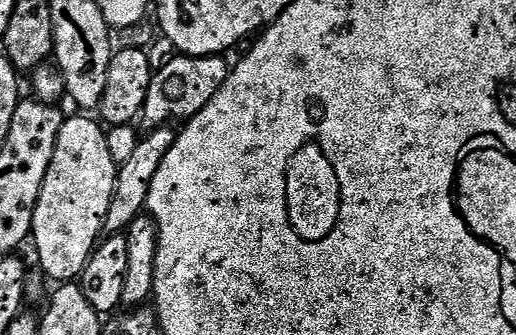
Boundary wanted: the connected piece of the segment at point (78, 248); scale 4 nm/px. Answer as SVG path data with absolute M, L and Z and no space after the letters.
M77 115L81 116L70 120L68 117L62 123L33 215L31 245L37 251L42 270L57 280L53 282L76 281L93 255L103 236L107 206L111 206L111 194L115 194L119 167L118 161L113 161L106 129L96 119L88 120L85 117L88 115Z

